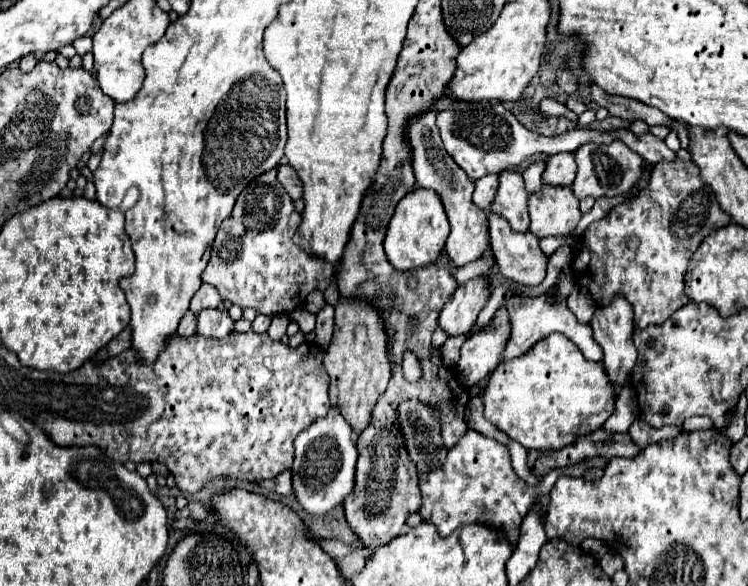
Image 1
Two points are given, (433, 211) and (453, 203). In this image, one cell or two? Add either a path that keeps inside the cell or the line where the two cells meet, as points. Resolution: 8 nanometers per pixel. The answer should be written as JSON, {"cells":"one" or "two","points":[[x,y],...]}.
{"cells":"two","points":[[417,186],[434,189],[442,200],[451,229],[445,244],[444,253]]}

